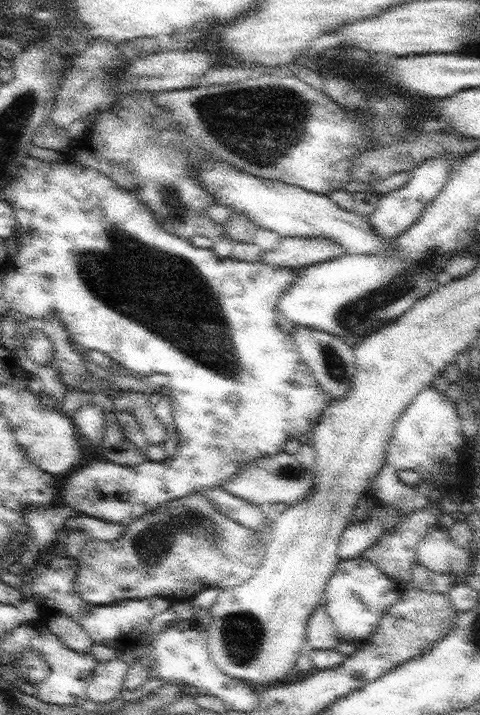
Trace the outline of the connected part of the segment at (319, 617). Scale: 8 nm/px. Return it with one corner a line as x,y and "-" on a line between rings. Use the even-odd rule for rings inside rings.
318,604
318,608
308,621
307,643
316,651
336,648
339,641
340,635
336,630
336,625
326,612
326,604

